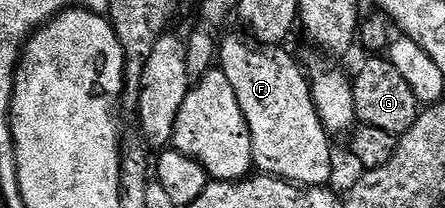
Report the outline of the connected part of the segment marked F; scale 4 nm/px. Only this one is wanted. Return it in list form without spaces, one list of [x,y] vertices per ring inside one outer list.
[[[228,36],[218,44],[218,68],[230,81],[234,98],[238,98],[238,106],[242,106],[242,114],[250,126],[253,165],[265,176],[276,176],[305,188],[322,188],[332,176],[330,134],[316,113],[309,77],[286,49],[284,46],[261,46],[240,36]]]

